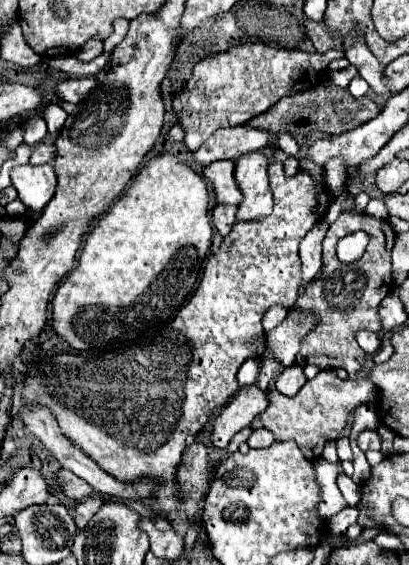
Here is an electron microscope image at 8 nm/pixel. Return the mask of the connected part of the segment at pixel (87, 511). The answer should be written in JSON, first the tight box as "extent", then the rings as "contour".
{"extent":[74,496,102,530],"contour":[[[88,496],[88,498],[78,500],[76,516],[74,516],[76,526],[82,530],[88,524],[88,520],[100,510],[100,506],[102,506],[102,498],[98,498],[98,496]]]}

